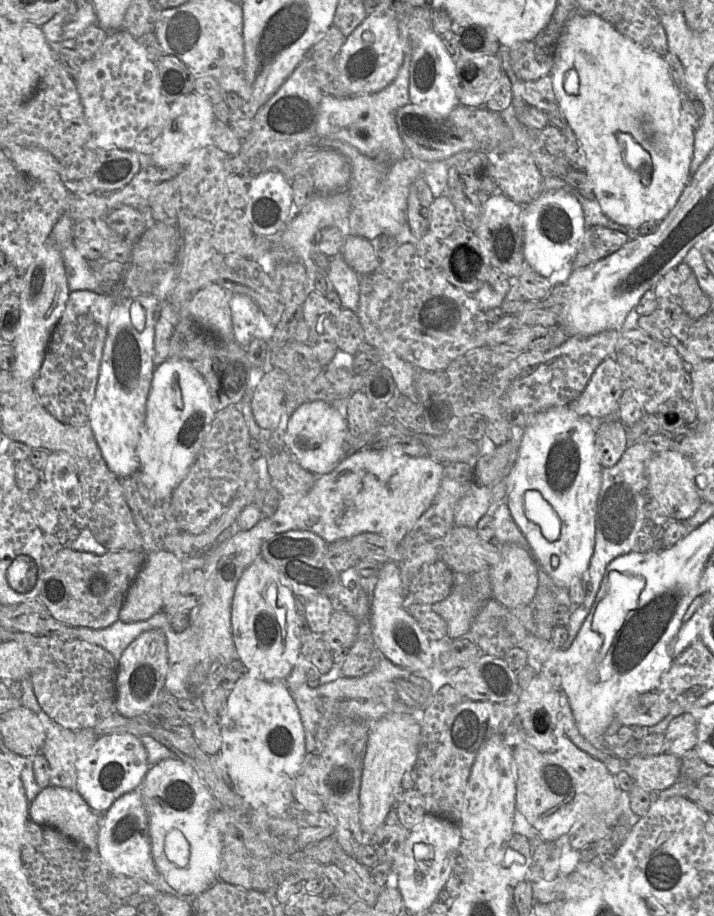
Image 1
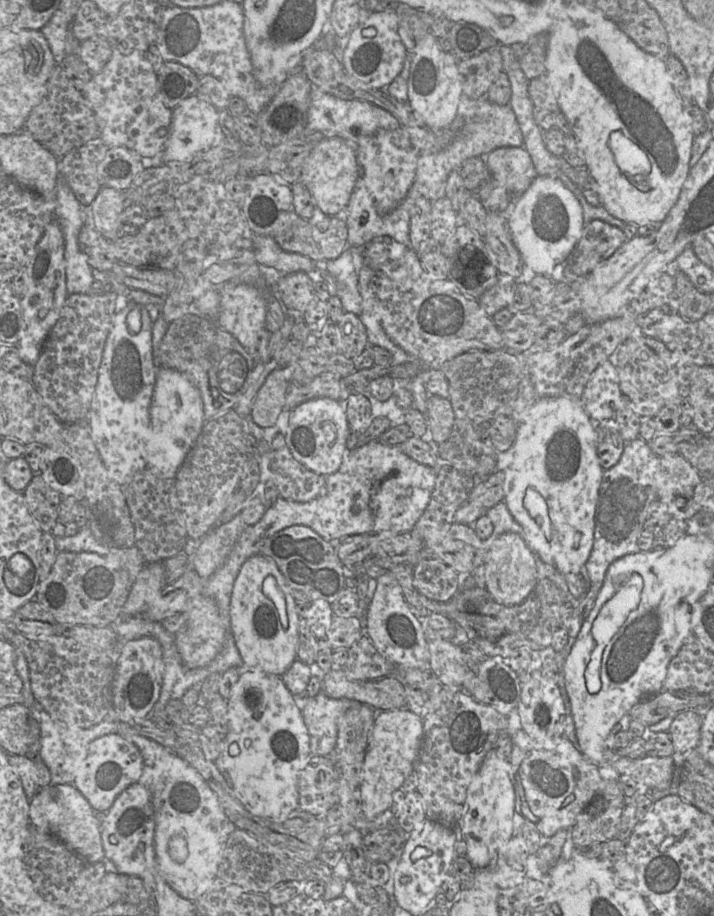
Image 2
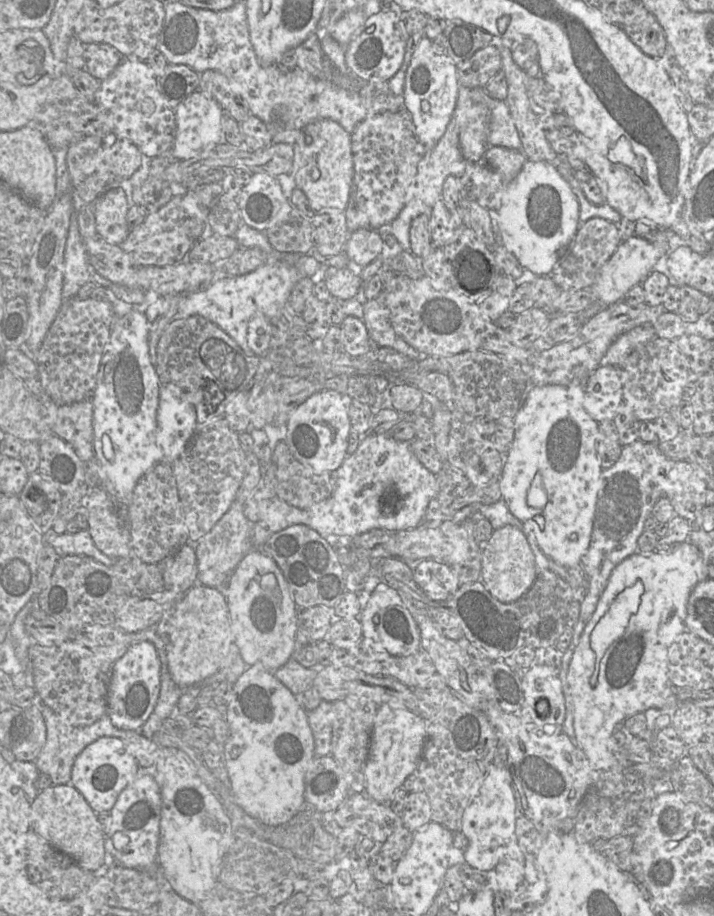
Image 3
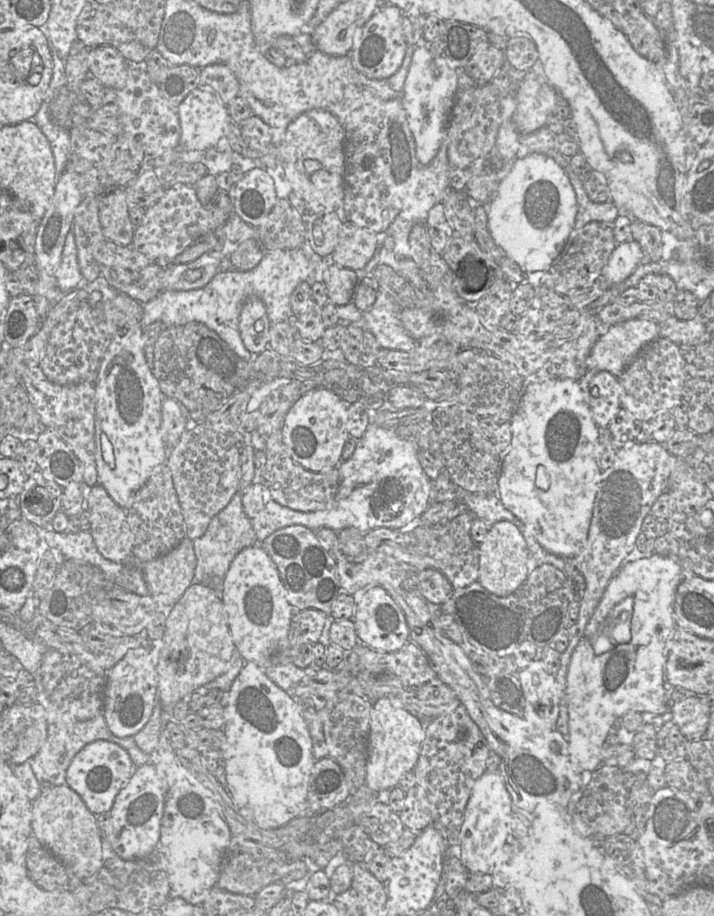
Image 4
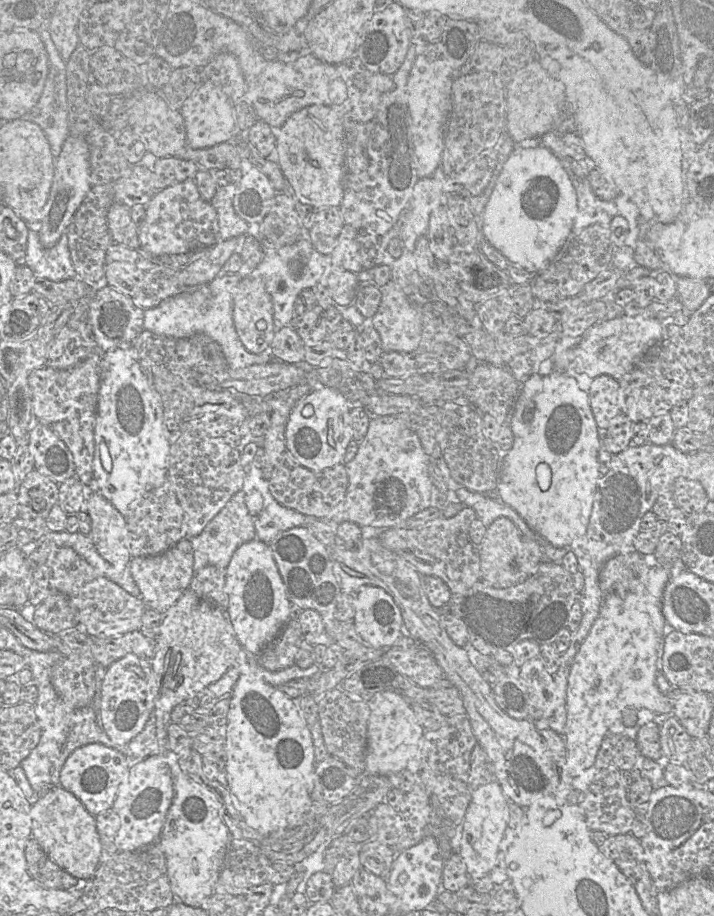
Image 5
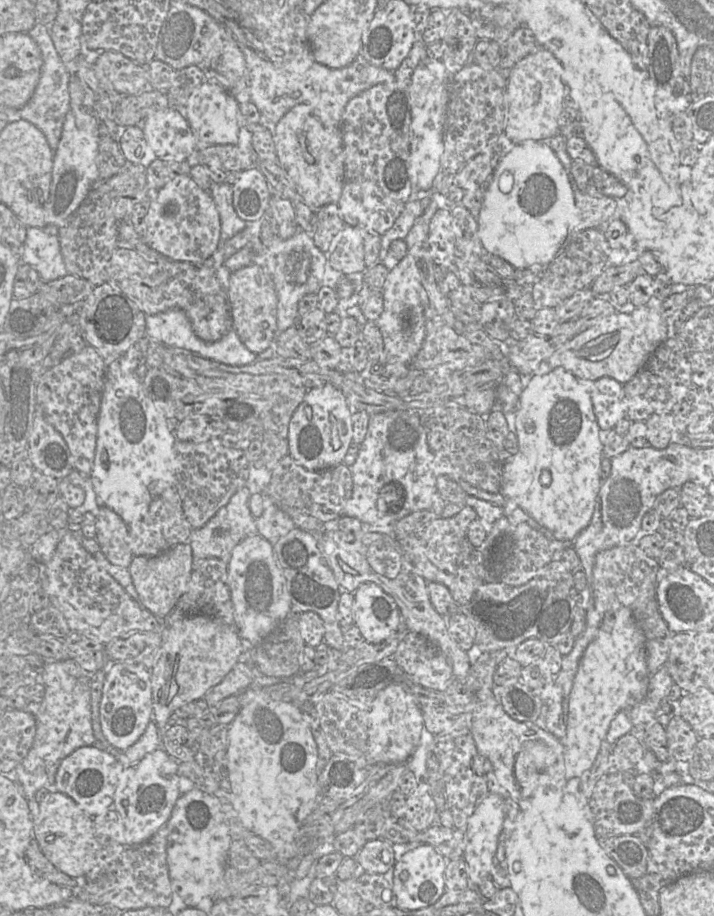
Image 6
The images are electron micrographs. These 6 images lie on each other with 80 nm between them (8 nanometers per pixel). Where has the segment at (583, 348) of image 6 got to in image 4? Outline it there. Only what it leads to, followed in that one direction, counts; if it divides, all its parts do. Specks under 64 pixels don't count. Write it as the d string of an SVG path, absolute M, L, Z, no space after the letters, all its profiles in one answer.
M631 319L614 324L594 344L587 359L587 368L595 372L605 370L619 377L640 351L658 337L659 324L653 320Z

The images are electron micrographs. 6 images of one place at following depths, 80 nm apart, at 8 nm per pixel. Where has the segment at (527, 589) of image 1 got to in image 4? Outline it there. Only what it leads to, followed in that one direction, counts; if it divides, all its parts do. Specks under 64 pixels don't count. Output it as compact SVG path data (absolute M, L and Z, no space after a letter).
M502 520L493 524L478 545L479 583L490 593L504 597L513 593L526 580L531 570L531 557L523 533L514 523Z

